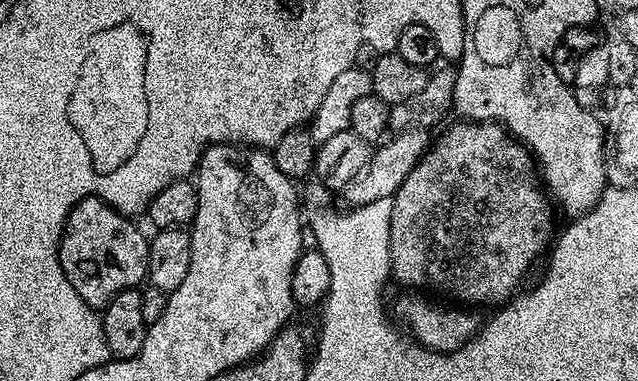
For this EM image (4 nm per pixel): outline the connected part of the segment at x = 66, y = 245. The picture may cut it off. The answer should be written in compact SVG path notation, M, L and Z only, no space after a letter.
M96 196L84 198L68 214L62 240L58 243L60 266L68 282L72 282L72 290L76 290L76 294L80 294L80 298L84 298L84 302L88 302L95 310L105 308L108 301L120 294L120 290L139 287L147 279L148 236L134 224L137 223L131 217L122 215L111 204L105 204Z

